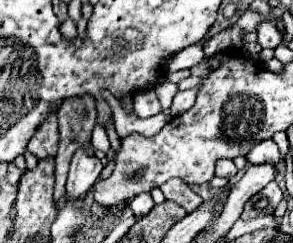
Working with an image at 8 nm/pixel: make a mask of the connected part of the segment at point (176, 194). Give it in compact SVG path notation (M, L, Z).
M172 178L170 181L166 181L160 189L166 200L182 203L182 207L186 209L186 213L192 213L196 207L200 207L202 197L196 195L190 189L190 185L186 185L182 179Z

